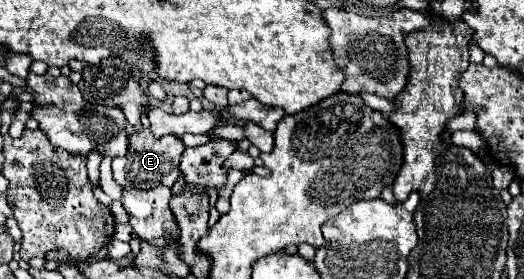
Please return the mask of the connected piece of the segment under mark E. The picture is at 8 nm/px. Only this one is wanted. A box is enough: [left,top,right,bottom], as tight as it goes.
[112,128,184,190]

